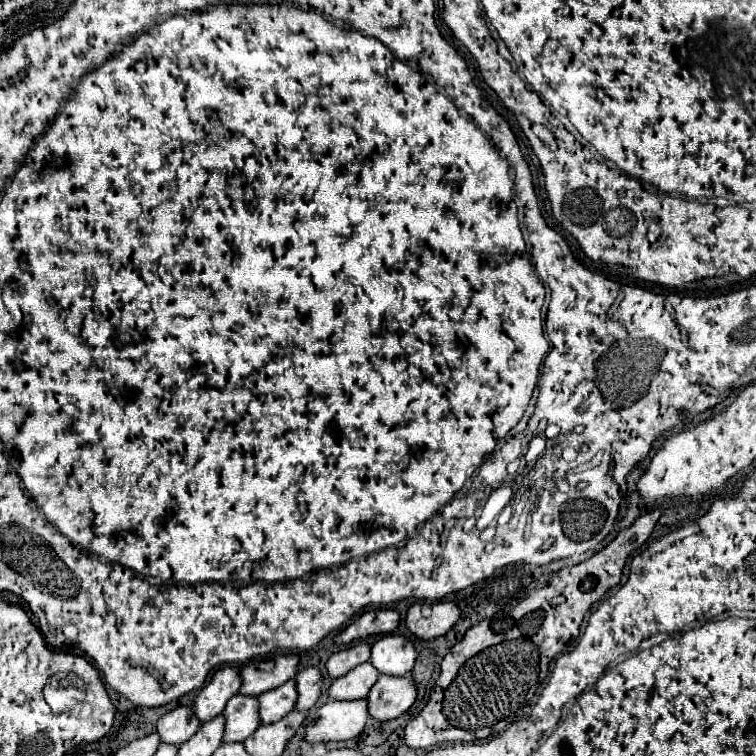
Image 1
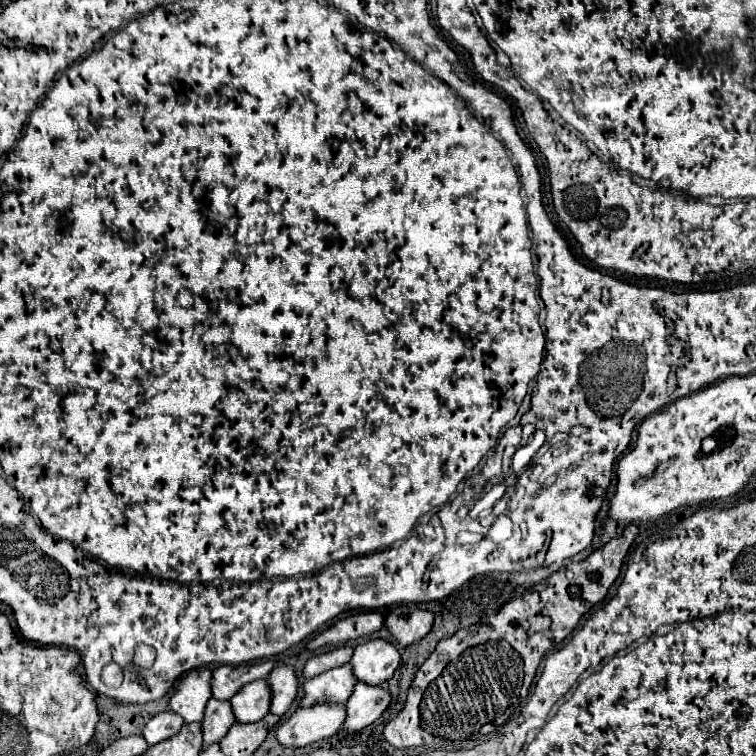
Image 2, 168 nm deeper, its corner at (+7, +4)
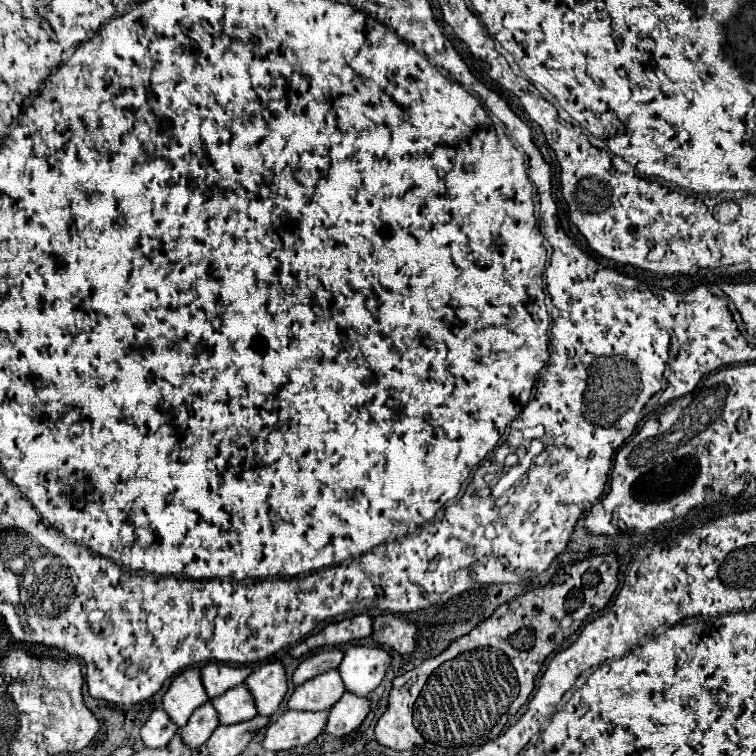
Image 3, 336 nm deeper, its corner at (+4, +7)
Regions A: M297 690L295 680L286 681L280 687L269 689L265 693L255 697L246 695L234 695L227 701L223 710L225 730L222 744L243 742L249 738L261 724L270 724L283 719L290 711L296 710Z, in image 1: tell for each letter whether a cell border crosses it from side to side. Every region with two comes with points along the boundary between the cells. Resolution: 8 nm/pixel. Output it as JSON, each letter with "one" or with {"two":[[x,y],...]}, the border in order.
{"A":{"two":[[256,698],[258,703],[257,712],[261,723]]}}

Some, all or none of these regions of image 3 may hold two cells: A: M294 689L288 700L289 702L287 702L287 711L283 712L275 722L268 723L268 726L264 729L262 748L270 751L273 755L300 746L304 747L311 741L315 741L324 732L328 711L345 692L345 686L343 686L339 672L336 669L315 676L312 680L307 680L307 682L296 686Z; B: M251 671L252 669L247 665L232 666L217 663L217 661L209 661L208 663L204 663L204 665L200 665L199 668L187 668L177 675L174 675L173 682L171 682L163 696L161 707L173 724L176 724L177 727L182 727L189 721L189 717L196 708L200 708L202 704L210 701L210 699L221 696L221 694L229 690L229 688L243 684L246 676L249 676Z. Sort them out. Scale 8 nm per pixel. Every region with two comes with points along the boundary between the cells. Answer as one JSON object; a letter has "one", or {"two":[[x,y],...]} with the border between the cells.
{"A":{"two":[[287,709],[307,710],[327,711]]},"B":{"two":[[199,668],[197,670],[200,675],[201,687],[210,698]]}}

